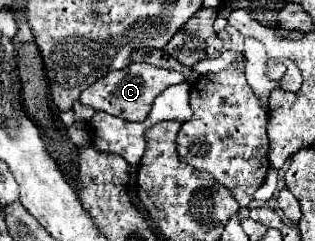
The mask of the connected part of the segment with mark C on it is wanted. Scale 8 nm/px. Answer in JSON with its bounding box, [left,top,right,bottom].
[81,64,185,120]

